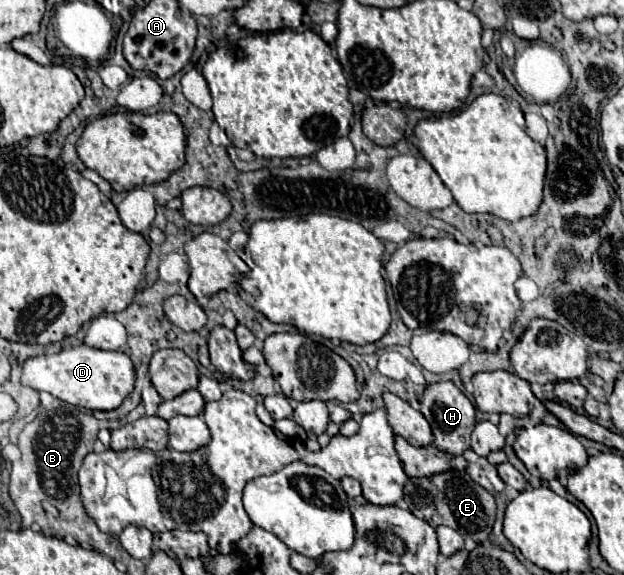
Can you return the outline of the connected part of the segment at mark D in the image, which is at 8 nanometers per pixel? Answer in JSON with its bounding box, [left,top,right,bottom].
[21,344,135,410]

